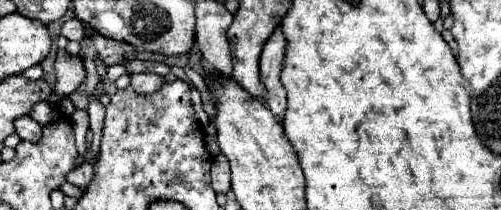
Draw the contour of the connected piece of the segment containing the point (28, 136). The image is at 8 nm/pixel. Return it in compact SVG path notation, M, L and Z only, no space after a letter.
M22 116L16 122L16 134L22 140L28 140L28 142L40 142L40 138L42 138L42 126L36 120L32 120L30 116Z

